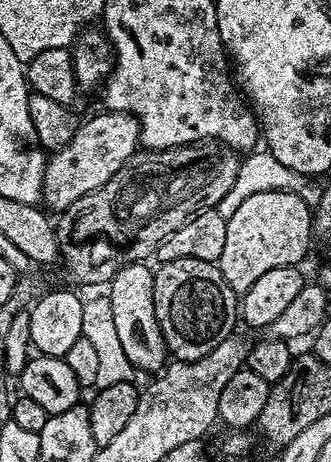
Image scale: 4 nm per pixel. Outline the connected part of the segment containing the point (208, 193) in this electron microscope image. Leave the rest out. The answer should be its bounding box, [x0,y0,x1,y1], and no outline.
[55,138,238,286]

